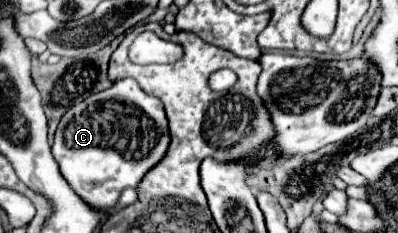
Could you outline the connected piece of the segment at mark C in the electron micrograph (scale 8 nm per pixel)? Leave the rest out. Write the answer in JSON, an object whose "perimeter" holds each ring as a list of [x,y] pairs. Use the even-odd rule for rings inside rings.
{"perimeter":[[[125,78],[115,82],[111,88],[93,94],[91,98],[71,106],[59,122],[51,152],[59,164],[63,178],[87,204],[105,212],[113,212],[121,190],[139,184],[143,174],[155,162],[159,162],[159,158],[163,158],[167,150],[167,142],[169,142],[169,128],[167,128],[167,118],[161,100],[145,94],[135,80]]]}

